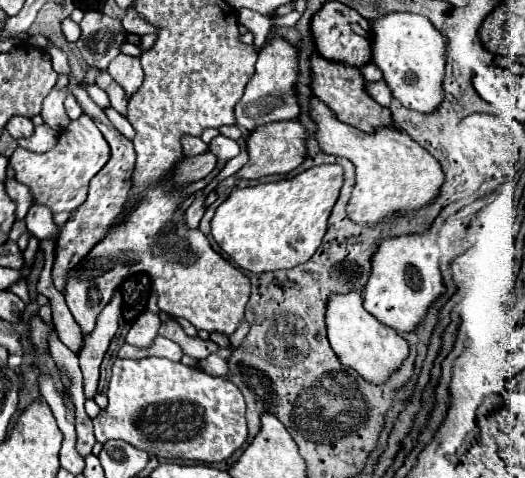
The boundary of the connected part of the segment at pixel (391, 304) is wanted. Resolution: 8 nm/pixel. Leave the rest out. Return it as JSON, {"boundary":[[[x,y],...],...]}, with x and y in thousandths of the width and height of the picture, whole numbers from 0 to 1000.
{"boundary":[[[832,456],[817,485],[798,494],[760,494],[760,498],[737,498],[722,510],[714,536],[710,536],[710,573],[703,577],[699,603],[695,603],[695,649],[707,653],[714,665],[722,665],[733,682],[749,682],[756,699],[790,695],[813,653],[821,649],[825,632],[848,615],[848,590],[836,561],[840,523],[832,515],[832,485],[840,477],[840,456]]]}

